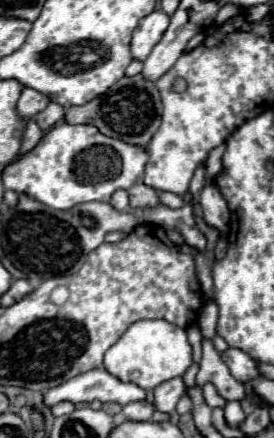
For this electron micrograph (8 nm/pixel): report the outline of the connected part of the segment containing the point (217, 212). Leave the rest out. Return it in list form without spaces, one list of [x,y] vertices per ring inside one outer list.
[[[208,183],[202,193],[200,193],[200,205],[204,209],[204,221],[220,231],[220,237],[224,239],[228,233],[228,223],[230,223],[230,211],[226,207],[226,201],[222,199],[220,191],[216,185]]]

